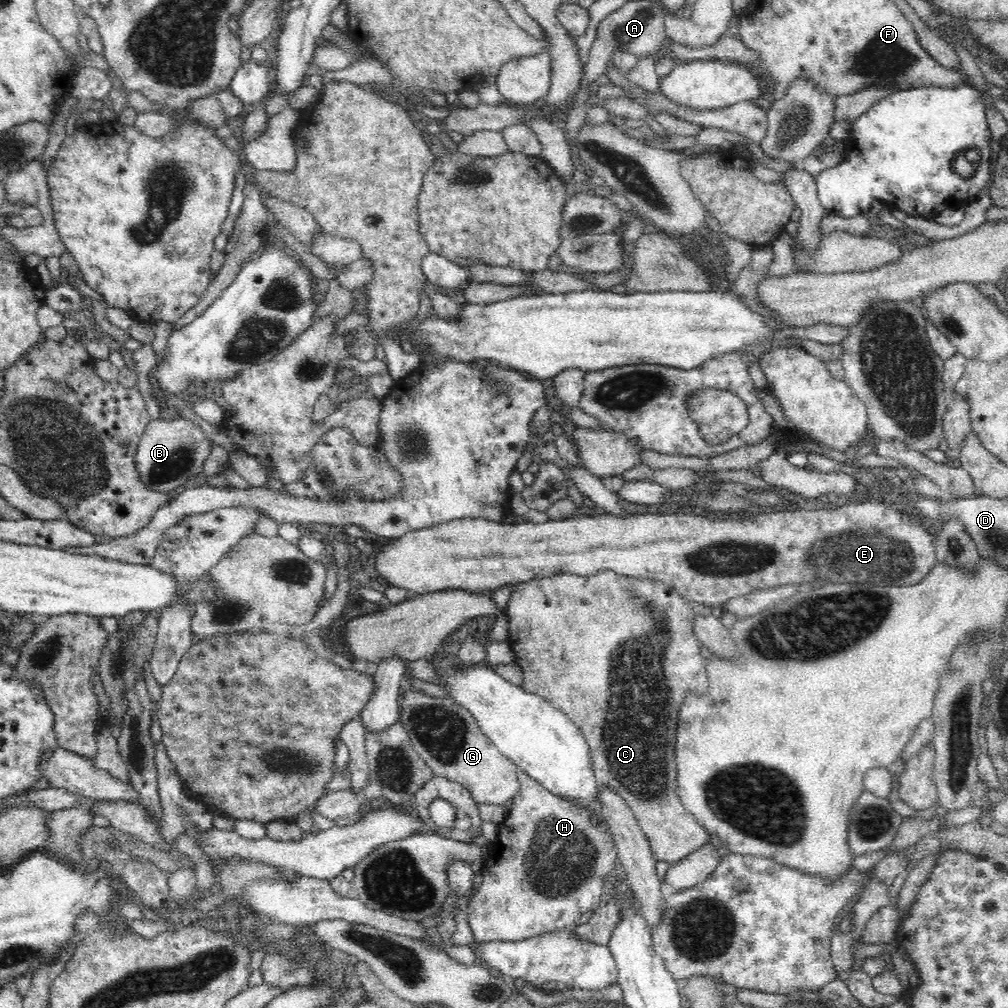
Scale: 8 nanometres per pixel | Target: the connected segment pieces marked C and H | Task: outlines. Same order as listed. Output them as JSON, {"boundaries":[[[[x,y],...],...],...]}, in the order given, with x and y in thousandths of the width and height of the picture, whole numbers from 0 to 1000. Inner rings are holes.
{"boundaries":[[[[599,565],[585,571],[565,568],[552,568],[545,572],[532,572],[524,577],[512,580],[512,585],[507,587],[503,601],[505,614],[505,637],[510,645],[513,659],[516,661],[519,674],[518,685],[540,692],[550,702],[557,704],[567,716],[573,719],[575,727],[581,731],[585,749],[588,755],[589,770],[594,780],[607,783],[627,804],[633,819],[645,836],[647,849],[651,853],[660,853],[665,858],[681,851],[686,845],[694,843],[703,835],[703,827],[692,816],[692,813],[685,808],[675,796],[671,786],[672,762],[670,756],[671,724],[673,722],[673,706],[683,688],[692,690],[700,689],[703,685],[703,672],[700,669],[701,655],[696,653],[696,639],[688,630],[688,601],[687,596],[678,594],[669,584],[661,578],[641,573],[623,572],[610,568],[608,565]]],[[[515,762],[513,764],[513,771],[516,775],[514,788],[508,793],[508,800],[506,800],[502,812],[496,815],[494,819],[494,832],[490,838],[487,839],[487,844],[482,850],[477,866],[479,869],[478,878],[467,891],[464,902],[462,903],[465,919],[471,929],[471,933],[476,935],[508,935],[522,933],[530,929],[536,929],[536,927],[542,927],[542,925],[552,925],[552,923],[570,919],[594,898],[595,889],[597,889],[597,883],[599,883],[599,873],[601,869],[605,868],[605,865],[609,863],[609,855],[611,855],[612,852],[612,839],[607,826],[605,826],[605,822],[603,822],[603,818],[598,817],[597,813],[590,813],[590,812],[586,810],[586,806],[584,806],[582,800],[576,800],[576,798],[572,798],[572,796],[568,796],[568,794],[561,792],[561,790],[548,788],[533,774],[522,769],[522,767]]]]}

